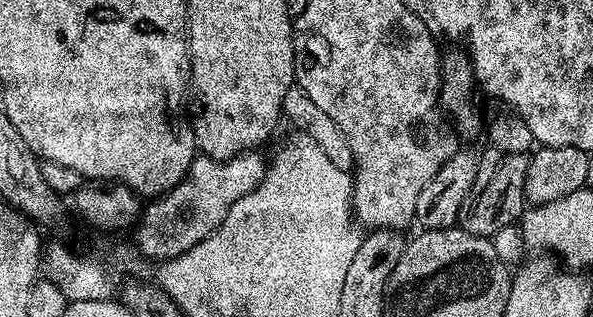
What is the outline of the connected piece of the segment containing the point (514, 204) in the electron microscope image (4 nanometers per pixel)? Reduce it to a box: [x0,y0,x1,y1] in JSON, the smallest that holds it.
[458,147,529,238]

